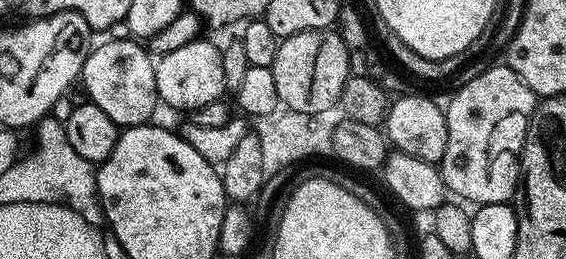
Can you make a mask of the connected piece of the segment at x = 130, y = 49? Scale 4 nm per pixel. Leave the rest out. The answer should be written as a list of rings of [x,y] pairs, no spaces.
[[[134,38],[127,40],[107,40],[104,44],[96,43],[91,52],[85,58],[81,84],[87,91],[86,99],[90,103],[101,106],[109,118],[118,124],[120,129],[132,128],[138,124],[148,123],[155,112],[155,107],[160,107],[159,91],[157,90],[157,74],[155,73],[156,61],[153,59],[151,52],[140,41]]]

